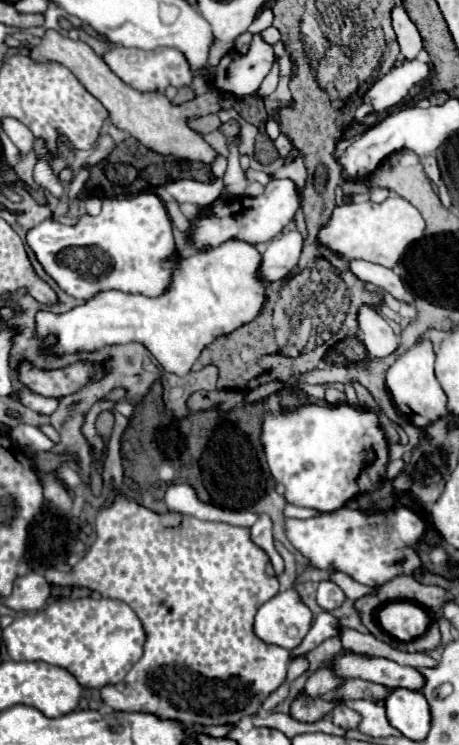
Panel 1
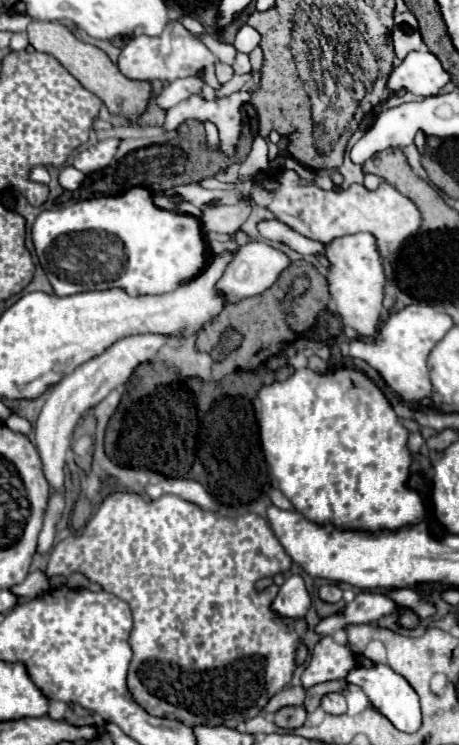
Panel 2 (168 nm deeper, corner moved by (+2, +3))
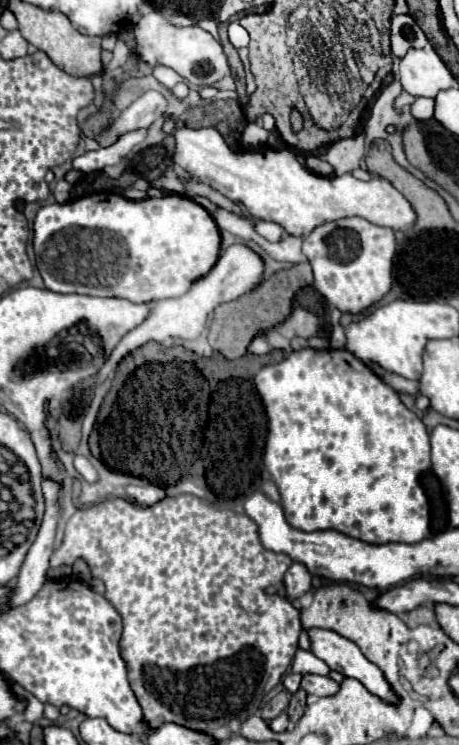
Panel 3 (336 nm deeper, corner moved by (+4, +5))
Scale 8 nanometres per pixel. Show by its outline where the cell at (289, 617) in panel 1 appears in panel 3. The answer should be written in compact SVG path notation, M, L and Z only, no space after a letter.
M292 563L284 575L284 585L286 585L286 595L288 599L296 599L310 591L310 573L306 565L302 563Z

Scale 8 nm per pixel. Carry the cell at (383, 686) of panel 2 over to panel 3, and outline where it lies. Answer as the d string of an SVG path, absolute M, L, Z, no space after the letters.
M308 629L308 639L310 639L310 651L322 661L326 661L330 669L340 671L346 677L360 679L360 683L370 693L390 703L396 703L394 691L392 687L388 687L388 681L384 679L382 671L362 655L356 643L328 629Z

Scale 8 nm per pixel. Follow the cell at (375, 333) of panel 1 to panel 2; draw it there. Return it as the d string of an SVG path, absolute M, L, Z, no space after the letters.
M356 233L350 237L342 237L338 241L328 243L326 257L332 263L328 283L330 293L338 305L338 313L344 325L358 331L360 337L376 337L380 327L380 313L382 313L382 293L384 293L384 271L382 259L378 257L374 235L370 233Z

